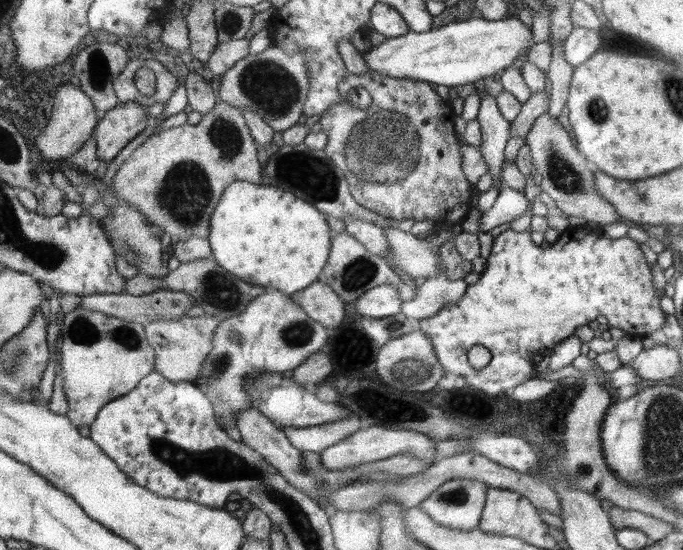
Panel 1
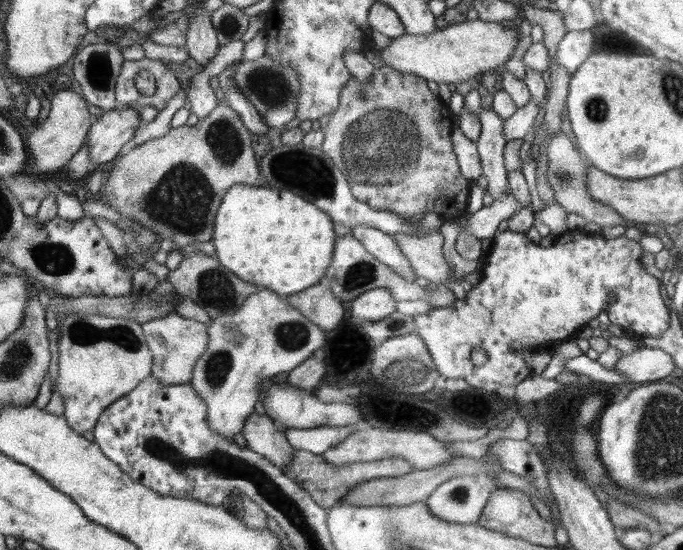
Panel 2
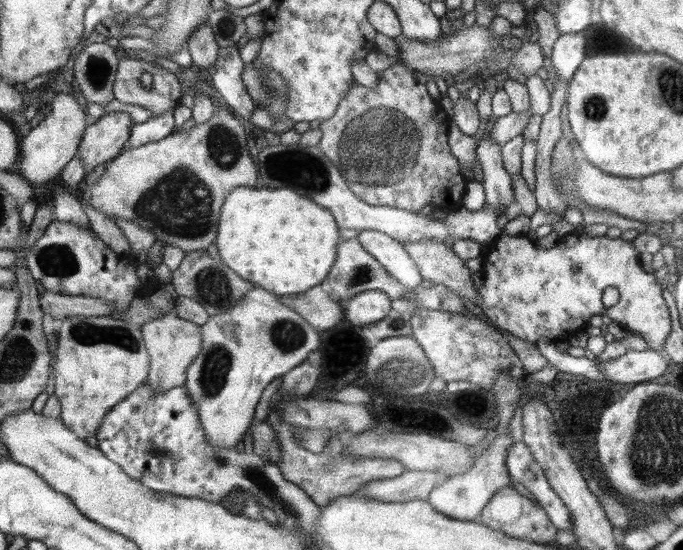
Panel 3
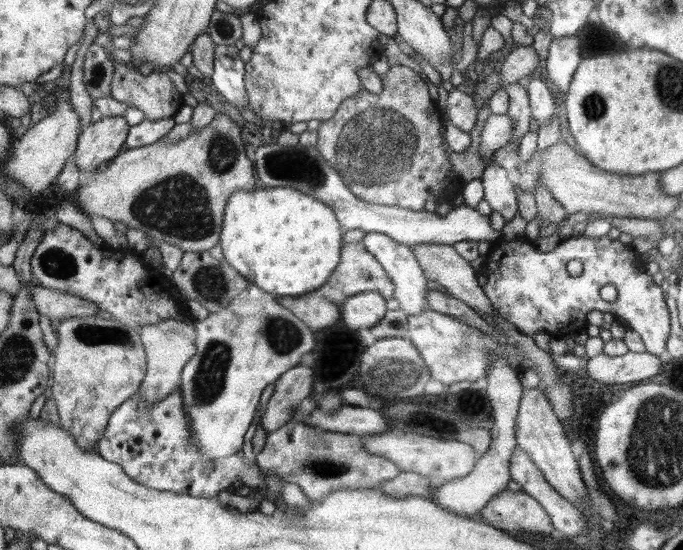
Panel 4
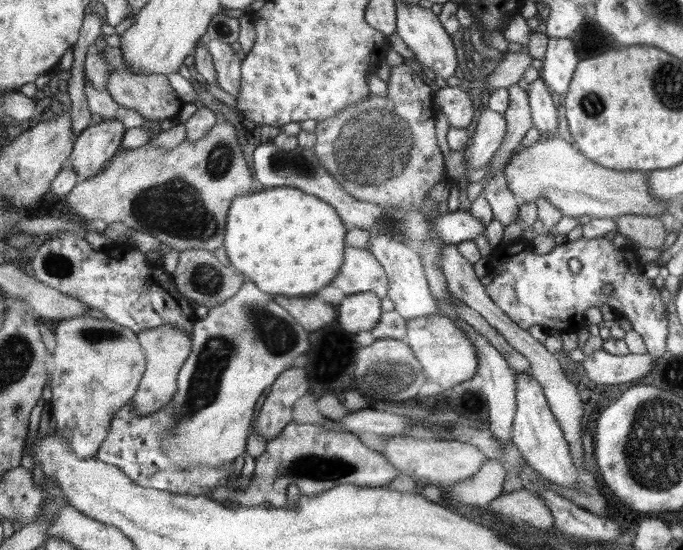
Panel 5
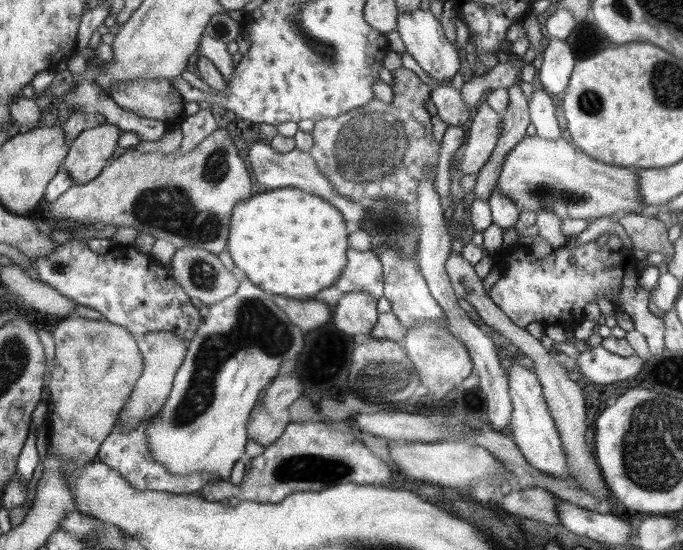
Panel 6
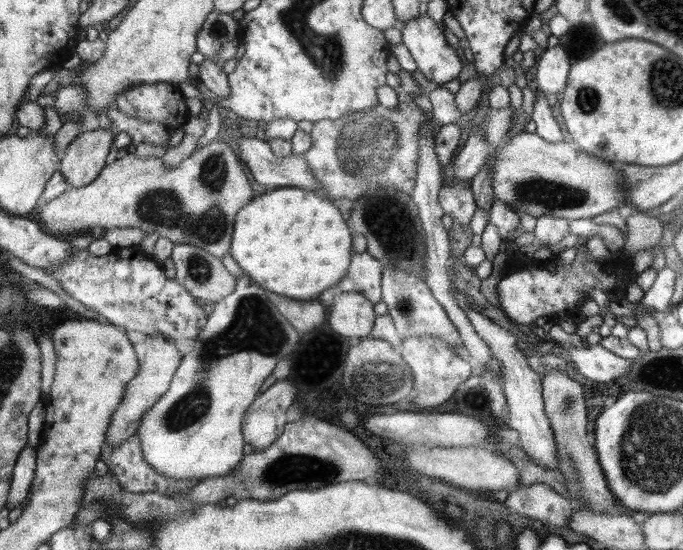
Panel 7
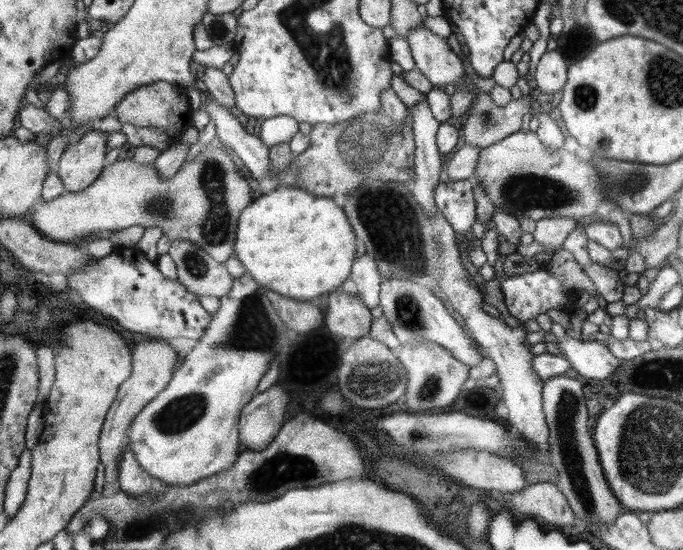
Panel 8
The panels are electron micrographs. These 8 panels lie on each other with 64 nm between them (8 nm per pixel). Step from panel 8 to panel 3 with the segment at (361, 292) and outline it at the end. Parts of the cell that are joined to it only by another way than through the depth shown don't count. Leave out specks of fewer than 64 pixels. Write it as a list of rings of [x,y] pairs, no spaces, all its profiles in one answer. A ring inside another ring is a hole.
[[[357,239],[342,241],[338,245],[336,263],[332,266],[328,277],[324,280],[324,286],[329,291],[335,292],[336,298],[348,300],[355,294],[365,290],[382,290],[390,300],[404,298],[406,288],[392,278],[388,272],[378,263],[376,258],[362,246]]]

